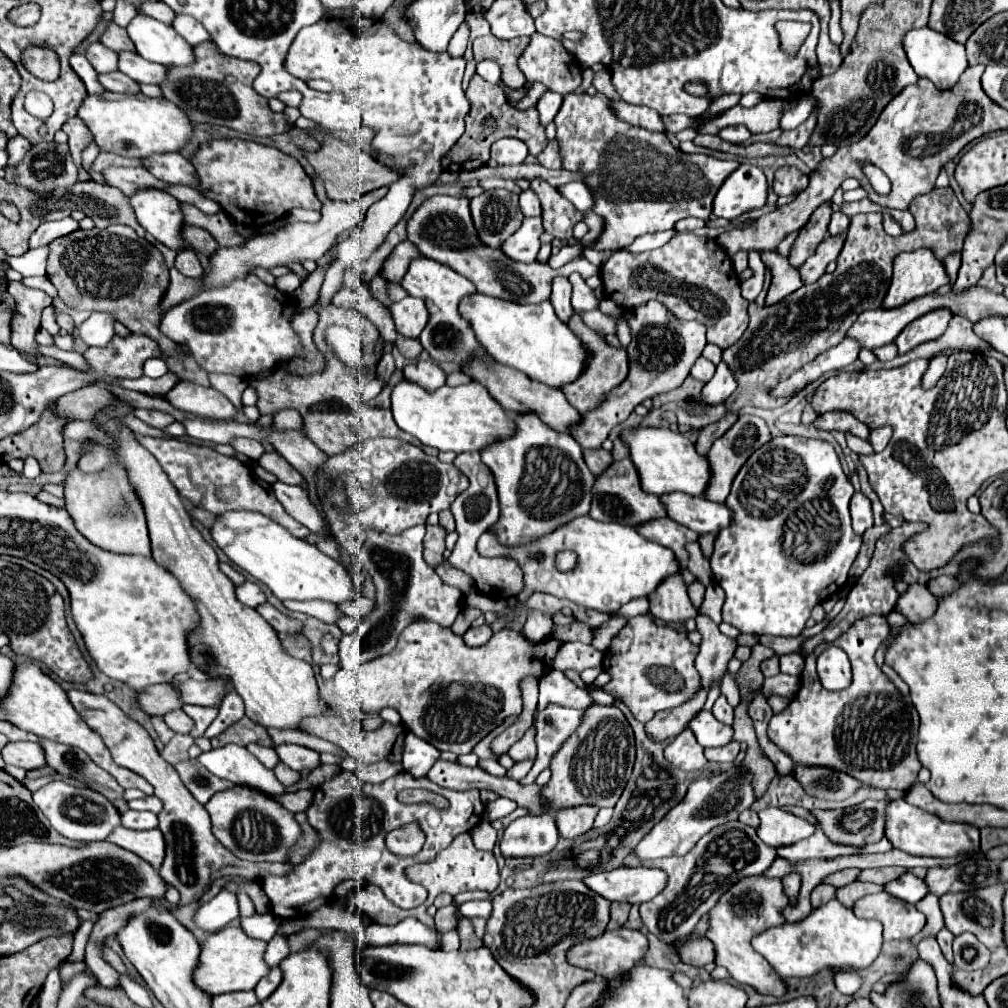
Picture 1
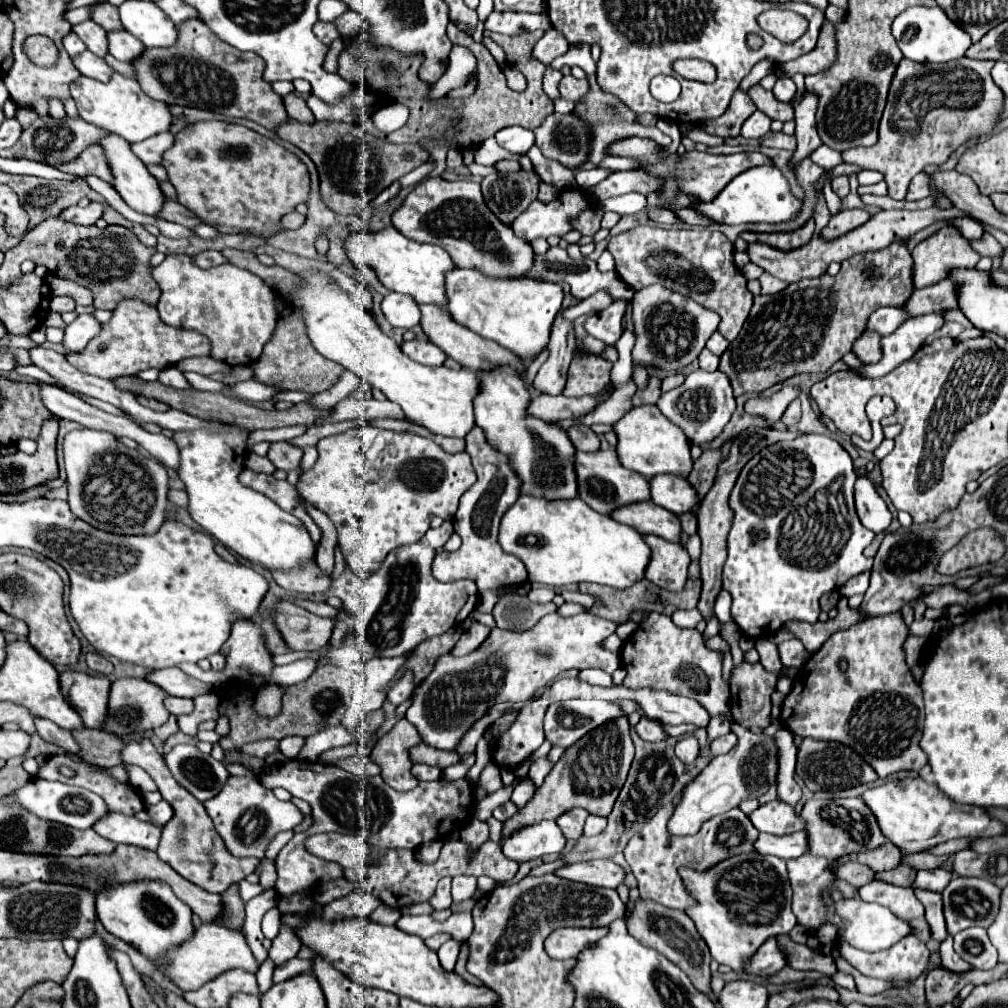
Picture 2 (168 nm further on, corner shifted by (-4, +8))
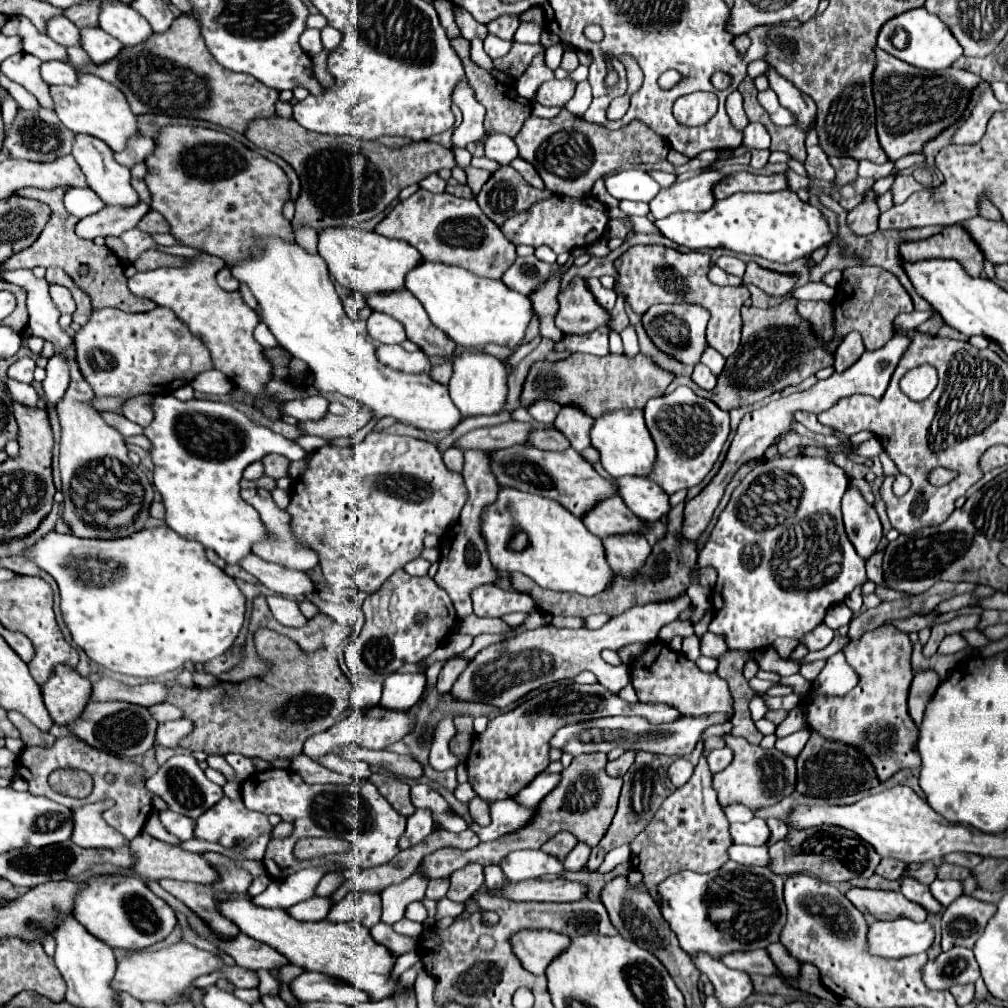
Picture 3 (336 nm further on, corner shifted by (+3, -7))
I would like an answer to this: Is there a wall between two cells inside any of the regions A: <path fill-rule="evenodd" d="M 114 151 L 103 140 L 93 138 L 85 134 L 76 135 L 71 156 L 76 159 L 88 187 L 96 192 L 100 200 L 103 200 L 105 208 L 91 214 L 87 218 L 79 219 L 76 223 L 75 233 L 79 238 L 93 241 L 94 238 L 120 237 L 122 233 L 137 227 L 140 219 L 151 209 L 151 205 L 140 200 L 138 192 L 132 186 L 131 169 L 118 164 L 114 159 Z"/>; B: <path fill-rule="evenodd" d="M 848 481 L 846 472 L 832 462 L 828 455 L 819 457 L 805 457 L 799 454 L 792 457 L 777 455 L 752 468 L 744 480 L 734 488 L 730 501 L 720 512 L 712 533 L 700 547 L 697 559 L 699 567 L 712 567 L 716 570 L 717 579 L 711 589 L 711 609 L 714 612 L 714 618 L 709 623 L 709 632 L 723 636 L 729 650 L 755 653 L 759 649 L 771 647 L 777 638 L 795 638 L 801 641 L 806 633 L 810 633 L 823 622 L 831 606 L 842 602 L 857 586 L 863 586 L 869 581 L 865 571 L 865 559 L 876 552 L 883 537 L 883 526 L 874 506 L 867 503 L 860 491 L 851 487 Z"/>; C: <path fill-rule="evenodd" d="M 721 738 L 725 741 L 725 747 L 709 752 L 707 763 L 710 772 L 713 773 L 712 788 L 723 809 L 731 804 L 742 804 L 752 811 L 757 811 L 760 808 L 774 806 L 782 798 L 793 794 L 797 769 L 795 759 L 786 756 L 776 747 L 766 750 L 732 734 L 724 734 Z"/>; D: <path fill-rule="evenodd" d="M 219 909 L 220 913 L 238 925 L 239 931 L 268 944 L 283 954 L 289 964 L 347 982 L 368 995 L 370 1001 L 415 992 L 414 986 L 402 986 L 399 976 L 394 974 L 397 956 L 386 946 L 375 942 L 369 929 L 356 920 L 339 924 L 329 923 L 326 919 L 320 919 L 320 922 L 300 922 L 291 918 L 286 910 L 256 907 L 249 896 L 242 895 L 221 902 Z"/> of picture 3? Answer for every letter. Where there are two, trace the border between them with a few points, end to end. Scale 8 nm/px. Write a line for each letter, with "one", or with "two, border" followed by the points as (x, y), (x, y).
A: two, border (141, 201), (130, 207), (105, 206)
B: two, border (850, 486), (845, 490), (840, 500), (842, 521), (847, 537), (855, 550), (864, 559)
C: two, border (725, 747), (727, 746), (732, 750), (732, 759), (726, 766), (713, 774)
D: one

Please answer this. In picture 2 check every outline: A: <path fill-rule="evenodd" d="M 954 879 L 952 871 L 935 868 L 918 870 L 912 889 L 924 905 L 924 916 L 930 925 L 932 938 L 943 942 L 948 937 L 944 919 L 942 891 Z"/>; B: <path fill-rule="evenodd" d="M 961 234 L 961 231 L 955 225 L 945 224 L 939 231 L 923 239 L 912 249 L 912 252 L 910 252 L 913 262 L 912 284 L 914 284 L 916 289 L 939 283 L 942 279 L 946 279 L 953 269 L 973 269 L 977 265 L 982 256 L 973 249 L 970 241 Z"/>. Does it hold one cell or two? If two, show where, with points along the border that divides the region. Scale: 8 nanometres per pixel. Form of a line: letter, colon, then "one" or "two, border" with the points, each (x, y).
A: two, border (913, 889), (915, 887), (927, 888), (941, 893)
B: one

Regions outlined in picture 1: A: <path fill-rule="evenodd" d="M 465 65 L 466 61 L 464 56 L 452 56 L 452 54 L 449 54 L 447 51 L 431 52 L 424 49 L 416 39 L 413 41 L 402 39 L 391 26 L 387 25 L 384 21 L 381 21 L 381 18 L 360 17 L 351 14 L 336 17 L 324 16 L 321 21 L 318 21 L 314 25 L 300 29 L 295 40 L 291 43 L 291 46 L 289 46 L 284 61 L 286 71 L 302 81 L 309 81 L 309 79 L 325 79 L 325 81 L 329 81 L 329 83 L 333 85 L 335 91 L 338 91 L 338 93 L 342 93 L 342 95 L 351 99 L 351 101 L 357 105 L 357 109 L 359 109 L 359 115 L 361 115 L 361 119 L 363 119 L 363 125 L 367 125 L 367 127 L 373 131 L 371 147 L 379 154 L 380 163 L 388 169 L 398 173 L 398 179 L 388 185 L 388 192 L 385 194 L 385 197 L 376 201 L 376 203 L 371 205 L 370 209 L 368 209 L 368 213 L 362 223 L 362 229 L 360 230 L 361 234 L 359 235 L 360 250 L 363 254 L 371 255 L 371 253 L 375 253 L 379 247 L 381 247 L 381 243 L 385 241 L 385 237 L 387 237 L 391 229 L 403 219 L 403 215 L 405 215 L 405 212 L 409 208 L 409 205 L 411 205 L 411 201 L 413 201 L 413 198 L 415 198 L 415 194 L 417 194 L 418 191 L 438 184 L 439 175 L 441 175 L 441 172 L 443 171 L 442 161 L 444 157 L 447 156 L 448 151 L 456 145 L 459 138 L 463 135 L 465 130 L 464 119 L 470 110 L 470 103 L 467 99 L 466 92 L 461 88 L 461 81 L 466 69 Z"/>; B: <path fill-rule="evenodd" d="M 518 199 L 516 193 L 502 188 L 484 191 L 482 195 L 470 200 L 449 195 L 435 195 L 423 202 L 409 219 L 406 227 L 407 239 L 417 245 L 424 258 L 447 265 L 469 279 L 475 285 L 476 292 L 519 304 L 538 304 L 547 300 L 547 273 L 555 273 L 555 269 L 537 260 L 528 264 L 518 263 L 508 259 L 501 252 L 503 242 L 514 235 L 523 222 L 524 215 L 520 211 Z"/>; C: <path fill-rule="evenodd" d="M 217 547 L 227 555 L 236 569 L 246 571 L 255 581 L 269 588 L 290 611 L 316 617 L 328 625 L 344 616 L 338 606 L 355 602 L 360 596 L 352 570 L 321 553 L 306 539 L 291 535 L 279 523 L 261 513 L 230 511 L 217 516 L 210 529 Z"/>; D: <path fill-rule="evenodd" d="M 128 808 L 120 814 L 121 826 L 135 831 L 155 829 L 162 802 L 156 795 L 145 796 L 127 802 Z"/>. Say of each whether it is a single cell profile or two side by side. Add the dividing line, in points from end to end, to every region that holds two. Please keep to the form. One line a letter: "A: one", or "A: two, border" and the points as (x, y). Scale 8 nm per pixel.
A: one
B: two, border (470, 200), (469, 211), (477, 237), (490, 248), (500, 248)
C: two, border (283, 602), (287, 599), (295, 601), (318, 599), (331, 602), (337, 606)
D: two, border (128, 808), (148, 810), (157, 816)

